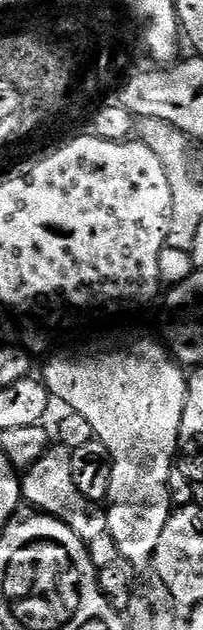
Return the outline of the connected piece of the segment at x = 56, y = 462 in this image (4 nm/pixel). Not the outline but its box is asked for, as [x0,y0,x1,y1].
[21,444,108,544]

